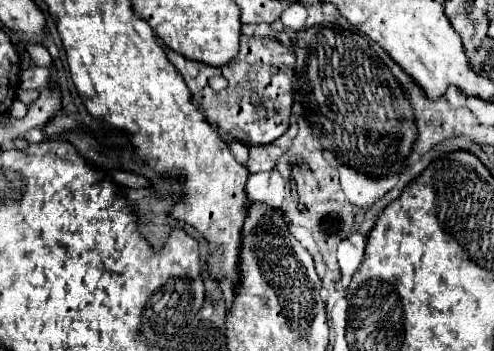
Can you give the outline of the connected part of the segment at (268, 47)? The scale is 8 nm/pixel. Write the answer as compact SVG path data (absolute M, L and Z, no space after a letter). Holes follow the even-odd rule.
M241 35L237 57L223 67L187 61L181 53L171 53L171 49L167 49L167 57L189 87L193 105L205 113L211 125L217 125L221 131L241 139L245 145L267 145L287 131L293 107L295 51L283 47L275 35ZM213 75L223 75L229 81L229 87L219 93L209 89L207 79ZM251 95L259 95L259 103L251 103Z

